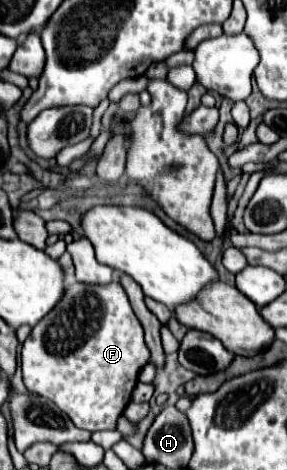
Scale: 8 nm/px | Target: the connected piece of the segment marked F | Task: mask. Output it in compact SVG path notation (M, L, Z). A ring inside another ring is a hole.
M120 282L110 284L68 284L60 302L32 328L30 338L22 344L22 374L30 392L52 400L76 428L98 432L114 430L118 416L130 402L140 370L148 364L150 352L144 344L144 330L130 308L128 296Z

